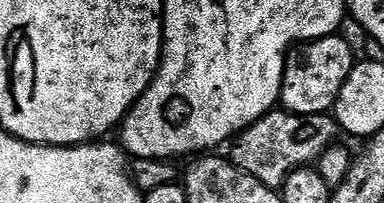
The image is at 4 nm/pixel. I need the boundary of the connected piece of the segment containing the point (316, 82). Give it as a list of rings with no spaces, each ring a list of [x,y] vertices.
[[[341,35],[321,37],[294,48],[285,58],[280,108],[299,115],[330,112],[336,106],[339,91],[343,91],[343,83],[347,83],[347,75],[351,75],[354,64],[353,49]]]

